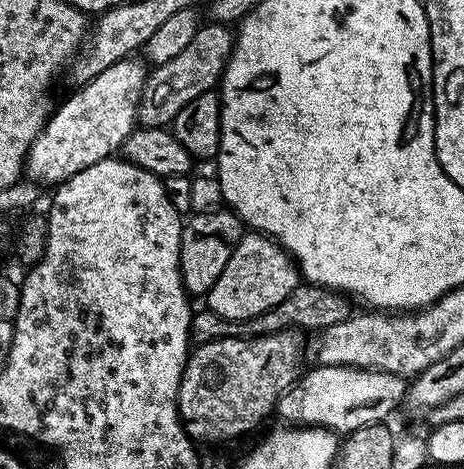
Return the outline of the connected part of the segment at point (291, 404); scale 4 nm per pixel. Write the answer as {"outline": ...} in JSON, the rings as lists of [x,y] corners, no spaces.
{"outline":[[[314,365],[278,399],[276,415],[286,425],[327,427],[335,433],[349,433],[364,425],[389,420],[389,415],[406,398],[407,380],[387,371],[369,371],[363,367]]]}

